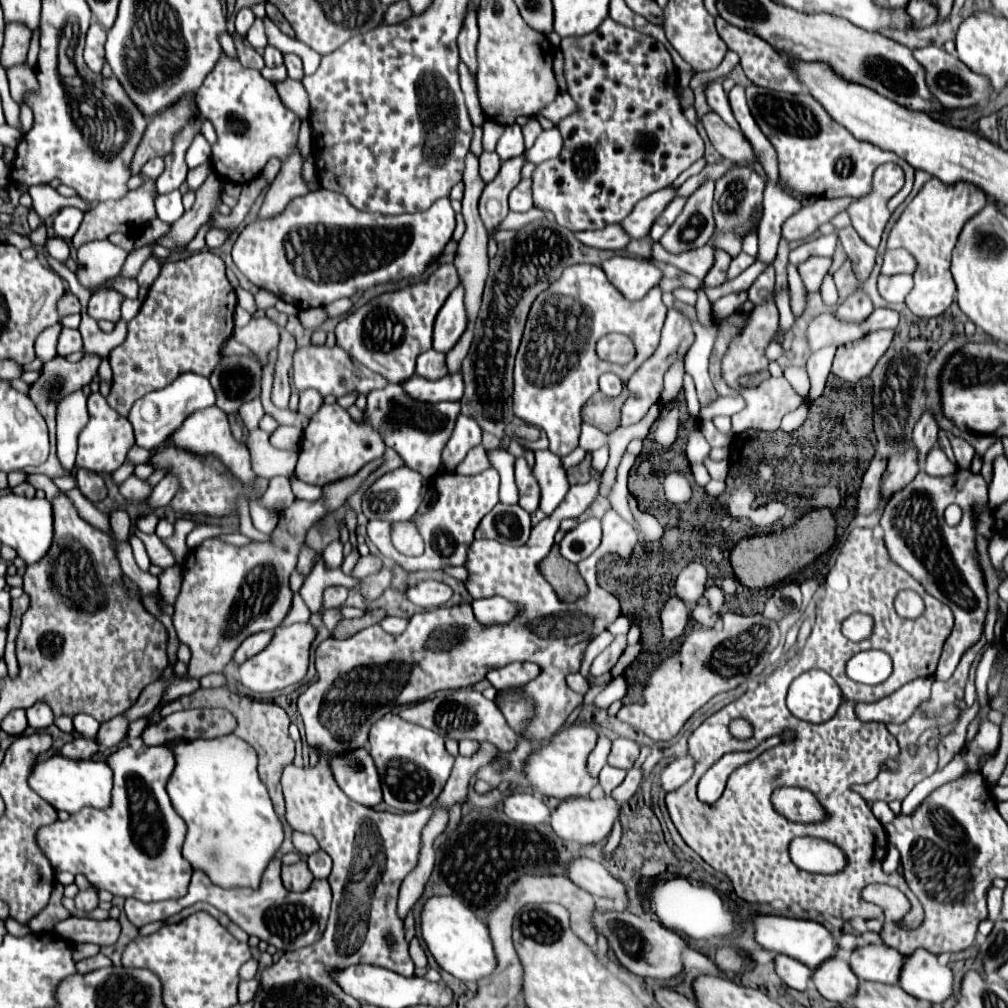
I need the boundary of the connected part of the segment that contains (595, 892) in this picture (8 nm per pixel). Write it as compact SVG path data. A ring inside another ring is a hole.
M575 859L569 865L569 879L589 891L593 897L609 897L617 903L619 911L629 911L629 897L627 889L621 881L617 881L607 869L591 859Z

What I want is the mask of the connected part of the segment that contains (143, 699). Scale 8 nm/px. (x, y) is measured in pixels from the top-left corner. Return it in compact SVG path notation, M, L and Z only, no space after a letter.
M153 681L151 685L147 685L143 691L141 691L141 695L139 695L139 699L135 701L135 705L131 705L123 715L127 717L127 721L137 721L137 719L141 719L141 717L149 717L153 711L155 711L155 707L157 707L157 703L159 703L159 699L161 699L161 693L163 693L163 683L161 681Z

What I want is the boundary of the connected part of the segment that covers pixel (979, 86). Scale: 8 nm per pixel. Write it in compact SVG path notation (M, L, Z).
M939 47L913 49L913 57L925 67L927 87L931 89L931 95L943 107L949 107L949 109L971 107L971 105L977 105L977 103L989 99L989 79L973 73L963 61L959 61L955 55L949 55L945 49L939 49Z

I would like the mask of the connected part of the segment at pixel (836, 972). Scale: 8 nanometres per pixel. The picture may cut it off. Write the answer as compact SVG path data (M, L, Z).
M833 957L831 961L825 961L819 969L813 971L813 983L817 991L831 1001L851 1001L857 993L859 979L851 971L849 963L843 957Z

